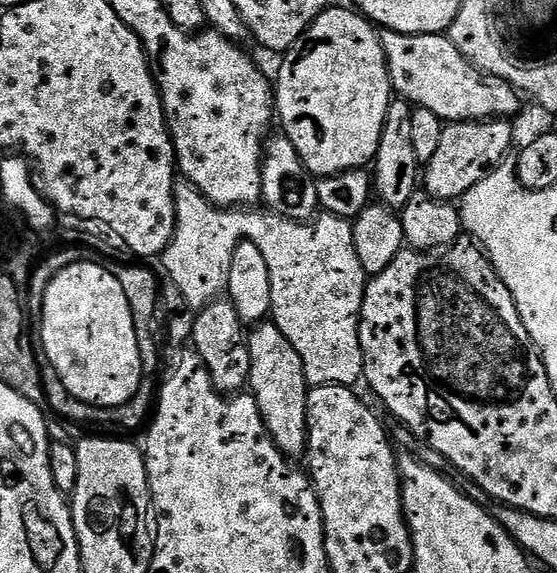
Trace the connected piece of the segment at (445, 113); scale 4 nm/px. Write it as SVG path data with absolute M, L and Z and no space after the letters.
M382 29L382 50L386 56L386 66L390 76L391 90L401 100L409 101L411 106L432 111L444 123L456 121L492 121L495 119L514 119L522 109L523 98L518 89L502 78L489 76L469 61L450 41L449 36L440 33L397 33Z

